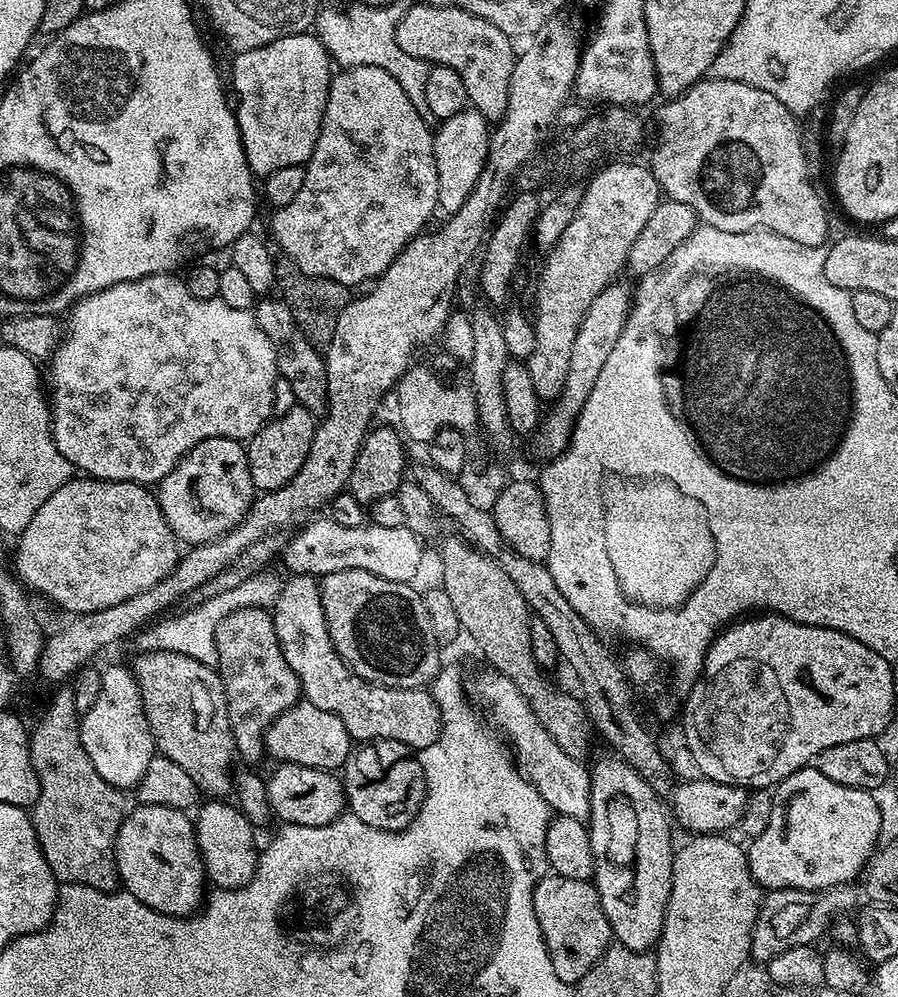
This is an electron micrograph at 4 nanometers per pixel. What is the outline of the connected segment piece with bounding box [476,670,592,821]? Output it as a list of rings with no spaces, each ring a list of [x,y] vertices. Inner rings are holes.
[[[484,670],[476,692],[480,695],[485,710],[488,711],[487,719],[489,721],[492,719],[508,735],[506,744],[514,757],[516,767],[520,769],[521,776],[529,780],[534,790],[538,790],[538,794],[548,804],[549,809],[556,816],[587,821],[592,812],[591,771],[581,761],[570,758],[570,754],[566,754],[566,750],[562,750],[562,746],[558,746],[558,742],[550,738],[542,722],[538,722],[530,702],[526,702],[522,690],[518,690],[518,686],[514,686],[514,682],[510,682],[510,678],[506,678],[501,672]]]

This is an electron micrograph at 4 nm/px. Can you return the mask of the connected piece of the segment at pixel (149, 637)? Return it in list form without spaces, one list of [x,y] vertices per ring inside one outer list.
[[[272,570],[259,572],[254,574],[254,578],[246,578],[246,582],[234,586],[234,590],[226,590],[226,594],[218,594],[218,598],[214,598],[202,606],[188,608],[183,610],[184,612],[177,611],[159,622],[153,623],[135,637],[134,643],[137,644],[137,649],[146,652],[177,652],[194,656],[198,662],[203,664],[215,665],[216,627],[220,625],[220,621],[235,612],[237,608],[254,608],[275,604],[278,594],[282,594],[283,589],[284,580],[276,577]]]

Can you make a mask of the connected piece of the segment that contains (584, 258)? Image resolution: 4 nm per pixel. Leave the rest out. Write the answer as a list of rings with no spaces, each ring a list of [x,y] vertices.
[[[616,162],[605,163],[587,181],[589,184],[584,188],[584,196],[582,192],[576,206],[576,217],[572,219],[570,226],[566,226],[566,230],[562,230],[562,238],[558,238],[558,242],[547,249],[545,256],[548,257],[544,260],[544,269],[541,270],[540,281],[536,284],[536,337],[534,352],[530,354],[526,363],[530,370],[530,378],[534,381],[534,390],[544,402],[555,402],[562,394],[566,386],[566,373],[570,367],[574,337],[578,335],[578,326],[582,326],[582,318],[586,318],[586,310],[590,310],[590,302],[594,302],[594,298],[602,294],[604,287],[619,277],[616,275],[620,271],[625,271],[630,248],[634,246],[634,238],[642,234],[642,226],[650,222],[650,214],[654,214],[662,199],[660,183],[654,178],[651,167],[612,163]]]

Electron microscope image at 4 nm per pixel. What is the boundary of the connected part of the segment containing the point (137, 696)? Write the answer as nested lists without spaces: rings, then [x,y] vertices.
[[[112,664],[101,671],[100,677],[102,694],[98,694],[98,702],[94,702],[94,706],[80,717],[82,746],[86,754],[90,754],[90,762],[94,762],[94,770],[98,770],[110,786],[132,790],[146,774],[146,766],[150,766],[152,757],[157,755],[156,744],[146,722],[142,694],[131,667]]]

